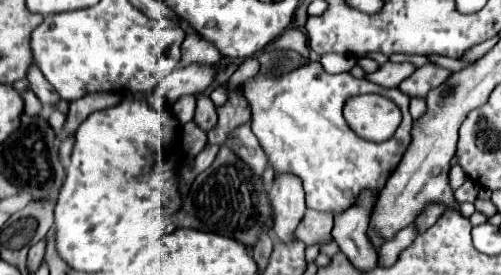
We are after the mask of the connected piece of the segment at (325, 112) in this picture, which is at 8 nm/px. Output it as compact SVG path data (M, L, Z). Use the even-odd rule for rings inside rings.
M308 63L292 73L286 73L282 77L268 77L268 75L258 75L252 77L246 87L244 95L248 97L252 105L252 131L258 137L268 163L276 173L292 173L302 181L304 193L306 193L306 205L310 209L322 211L322 213L332 213L338 215L344 209L350 209L356 199L360 197L362 191L372 191L374 197L380 195L382 187L386 185L390 173L398 167L404 151L410 145L410 129L412 129L412 117L408 113L408 103L410 97L402 93L400 89L384 89L380 85L374 85L366 79L354 79L350 73L338 73L338 75L328 75L320 63ZM360 93L378 93L382 97L388 97L396 101L396 105L402 111L402 123L396 129L396 133L382 143L372 143L362 137L358 137L346 123L342 115L344 101L348 97L360 95Z

